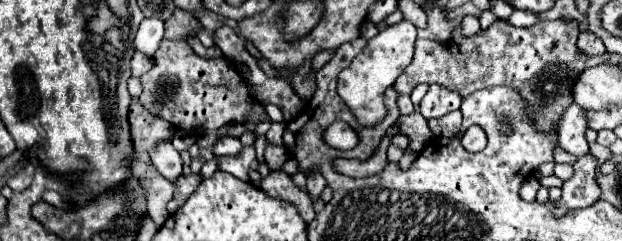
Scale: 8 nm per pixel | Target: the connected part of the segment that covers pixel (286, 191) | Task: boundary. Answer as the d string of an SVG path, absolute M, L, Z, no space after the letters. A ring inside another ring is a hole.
M270 172L266 178L260 180L260 188L274 196L274 198L282 198L282 200L290 200L302 214L302 218L310 224L314 220L314 208L312 208L312 200L310 196L300 190L286 172Z

